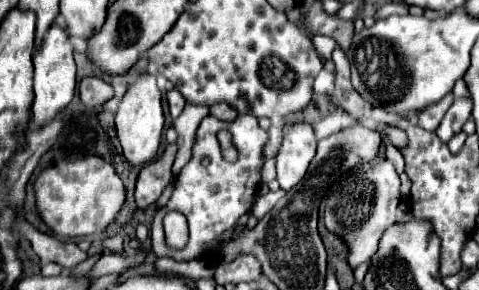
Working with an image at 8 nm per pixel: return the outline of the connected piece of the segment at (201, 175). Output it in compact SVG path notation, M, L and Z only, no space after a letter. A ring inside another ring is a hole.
M206 116L202 120L202 124L198 126L198 132L196 132L192 158L176 176L176 186L174 186L168 204L162 210L158 210L154 216L150 236L152 236L152 252L156 254L156 258L168 256L176 262L186 262L186 260L194 260L194 258L206 258L210 254L208 244L218 240L226 230L230 230L238 222L238 218L242 214L246 214L248 208L252 206L252 200L256 198L256 188L260 184L260 172L264 166L266 142L268 142L268 132L258 126L258 120L254 116L238 116L230 124L220 122L218 118L212 118L212 116ZM218 130L228 130L232 134L232 144L238 150L236 162L228 162L222 156L222 146L216 138ZM202 156L210 158L208 166L200 164ZM172 210L182 212L190 226L190 240L188 240L186 248L180 252L170 250L162 242L162 218Z

